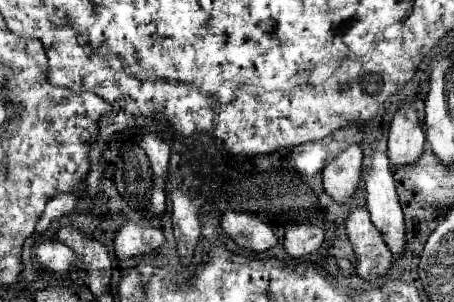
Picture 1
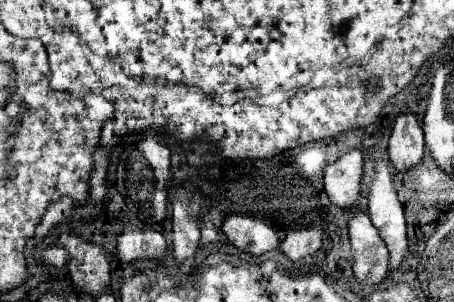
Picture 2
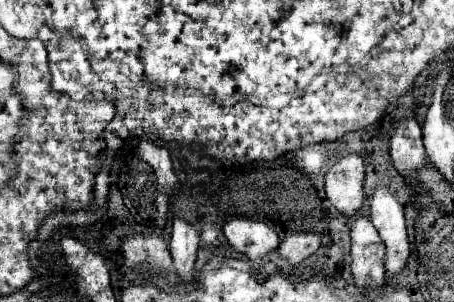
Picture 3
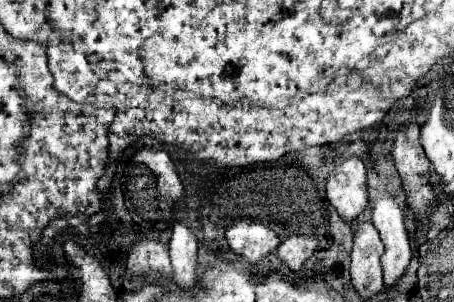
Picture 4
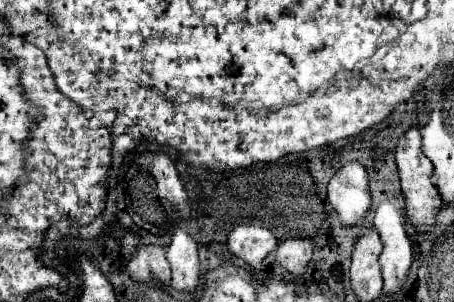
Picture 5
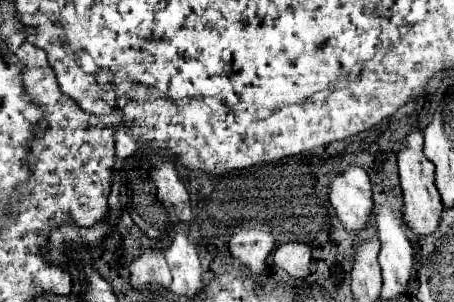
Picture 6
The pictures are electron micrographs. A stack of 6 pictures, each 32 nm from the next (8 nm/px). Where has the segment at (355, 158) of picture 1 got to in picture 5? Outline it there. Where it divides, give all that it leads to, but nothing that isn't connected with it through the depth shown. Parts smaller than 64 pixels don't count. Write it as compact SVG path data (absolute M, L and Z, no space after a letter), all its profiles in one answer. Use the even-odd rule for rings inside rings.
M356 160L344 164L328 182L328 202L338 212L342 224L358 224L370 208L368 174Z

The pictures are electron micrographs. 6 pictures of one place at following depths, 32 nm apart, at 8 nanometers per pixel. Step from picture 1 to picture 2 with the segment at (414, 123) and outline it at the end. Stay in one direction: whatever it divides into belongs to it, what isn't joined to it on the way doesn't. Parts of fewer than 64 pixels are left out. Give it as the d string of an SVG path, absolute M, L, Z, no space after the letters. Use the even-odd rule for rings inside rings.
M404 110L396 116L390 142L388 142L388 158L396 170L408 170L418 164L424 156L424 132L416 114Z

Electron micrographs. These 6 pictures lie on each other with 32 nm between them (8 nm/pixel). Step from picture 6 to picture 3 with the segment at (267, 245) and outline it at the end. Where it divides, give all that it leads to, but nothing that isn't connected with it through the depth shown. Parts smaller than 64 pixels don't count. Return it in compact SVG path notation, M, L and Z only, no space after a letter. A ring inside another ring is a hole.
M232 218L224 224L224 234L232 248L246 254L248 258L256 260L264 254L278 248L280 240L278 234L268 228L264 222L254 222L248 218Z

